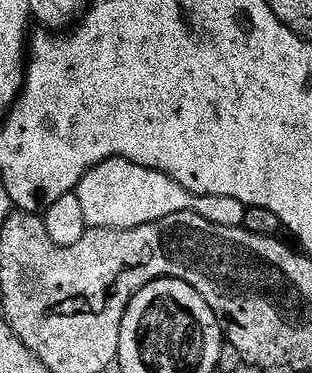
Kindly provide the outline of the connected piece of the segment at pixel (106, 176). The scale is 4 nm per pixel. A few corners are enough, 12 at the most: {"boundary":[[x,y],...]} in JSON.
{"boundary":[[129,159],[103,161],[75,193],[113,231],[184,211],[240,227],[235,197],[193,195]]}

